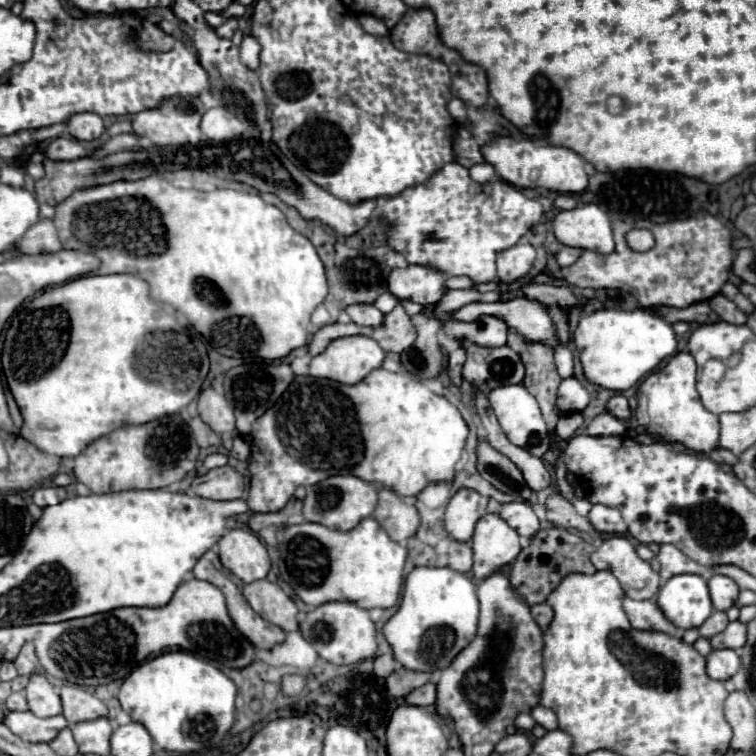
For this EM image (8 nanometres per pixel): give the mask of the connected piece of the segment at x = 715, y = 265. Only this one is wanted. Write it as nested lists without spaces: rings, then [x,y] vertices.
[[[699,211],[685,221],[669,221],[663,225],[647,223],[647,229],[655,237],[655,247],[645,253],[629,249],[625,235],[627,231],[641,227],[635,223],[617,221],[615,225],[615,251],[601,255],[595,251],[583,251],[583,255],[569,267],[563,269],[563,279],[577,287],[587,289],[615,289],[633,295],[641,307],[689,307],[699,301],[707,301],[721,291],[729,279],[733,261],[731,231],[715,215]]]

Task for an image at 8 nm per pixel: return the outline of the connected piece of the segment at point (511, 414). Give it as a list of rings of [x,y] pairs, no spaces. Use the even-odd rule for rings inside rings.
[[[503,385],[503,387],[499,387],[499,389],[493,389],[493,391],[487,395],[487,399],[489,399],[489,403],[491,403],[493,413],[497,415],[499,425],[503,427],[505,435],[509,437],[509,441],[511,441],[513,445],[523,447],[525,451],[529,451],[529,453],[535,455],[535,457],[543,457],[543,455],[549,451],[551,439],[549,439],[545,421],[543,421],[543,417],[541,417],[539,405],[537,405],[535,397],[533,397],[531,393],[527,393],[527,389],[525,389],[523,385]]]

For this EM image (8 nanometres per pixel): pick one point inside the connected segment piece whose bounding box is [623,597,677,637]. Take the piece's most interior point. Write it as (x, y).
(644, 615)

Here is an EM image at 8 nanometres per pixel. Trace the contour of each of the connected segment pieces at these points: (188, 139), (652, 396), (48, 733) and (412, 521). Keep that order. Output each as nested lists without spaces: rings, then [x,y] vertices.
[[[169,97],[157,109],[141,111],[133,119],[133,131],[139,137],[151,139],[155,145],[161,147],[179,147],[179,145],[197,145],[201,141],[199,121],[203,117],[203,103],[199,97]]]
[[[687,351],[677,353],[663,369],[649,373],[637,389],[637,401],[635,417],[647,433],[667,443],[681,443],[697,453],[711,453],[717,449],[719,419],[701,405],[695,389],[695,359]]]
[[[9,711],[3,717],[3,725],[7,725],[23,741],[29,741],[29,743],[41,743],[41,741],[45,741],[45,743],[49,743],[51,739],[55,739],[55,735],[59,733],[59,729],[67,727],[69,723],[65,721],[63,715],[43,719],[43,717],[33,715],[31,711],[23,711],[23,713]]]
[[[391,489],[379,491],[379,503],[373,511],[373,519],[379,521],[379,525],[383,525],[389,537],[397,543],[403,543],[413,537],[421,523],[417,507],[405,503],[405,499]]]

